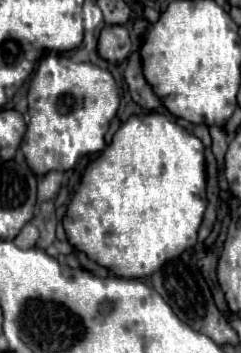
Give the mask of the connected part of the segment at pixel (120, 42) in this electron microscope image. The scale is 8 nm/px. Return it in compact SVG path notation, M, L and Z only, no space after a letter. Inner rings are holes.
M106 25L98 37L98 55L110 63L124 61L132 51L130 33L122 25Z

